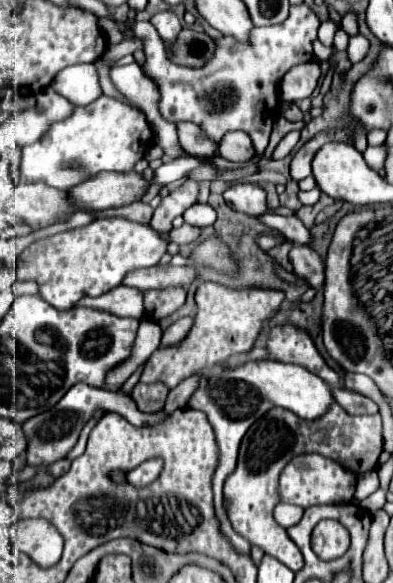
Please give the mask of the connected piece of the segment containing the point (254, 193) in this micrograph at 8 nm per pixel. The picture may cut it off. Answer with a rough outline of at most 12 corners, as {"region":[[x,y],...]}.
{"region":[[250,183],[226,189],[224,199],[248,217],[268,212],[297,213],[283,206],[270,210],[264,189]]}

